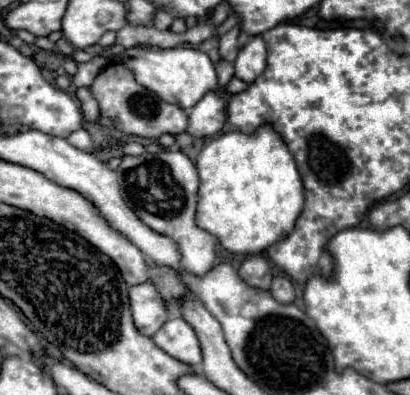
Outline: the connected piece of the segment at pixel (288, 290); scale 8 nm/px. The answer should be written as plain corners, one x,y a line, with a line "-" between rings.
276,276
276,278
272,280
270,294
272,294
274,300
280,302
280,304
292,304
292,302
294,302
294,296
296,296
296,290
294,290
294,284
292,284
286,276

